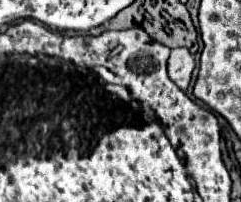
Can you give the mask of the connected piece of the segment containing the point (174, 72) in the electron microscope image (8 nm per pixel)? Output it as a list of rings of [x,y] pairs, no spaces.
[[[185,47],[171,49],[169,61],[167,61],[167,73],[169,73],[169,79],[171,79],[179,89],[183,89],[183,91],[187,89],[193,69],[195,69],[195,59],[193,59],[193,55],[189,53],[189,49],[185,49]]]

